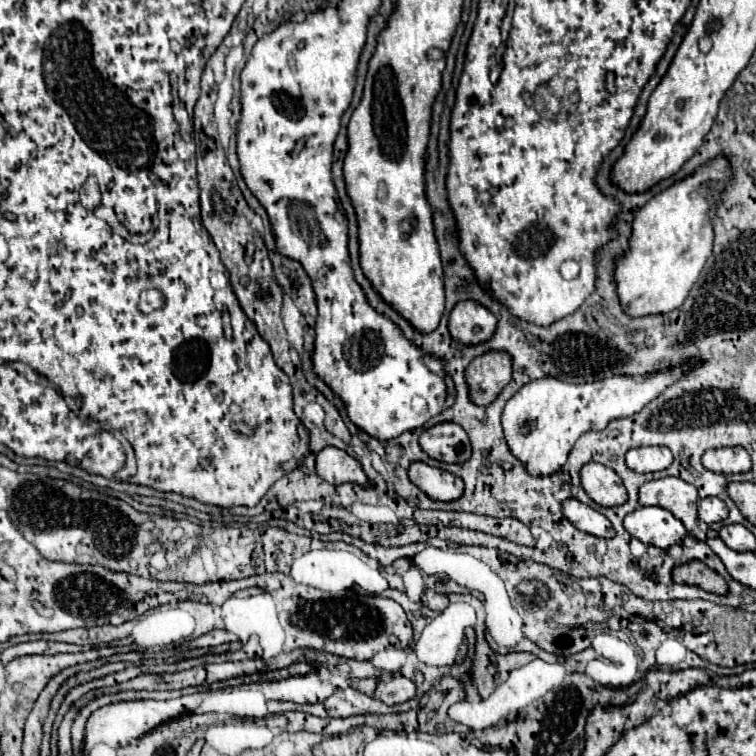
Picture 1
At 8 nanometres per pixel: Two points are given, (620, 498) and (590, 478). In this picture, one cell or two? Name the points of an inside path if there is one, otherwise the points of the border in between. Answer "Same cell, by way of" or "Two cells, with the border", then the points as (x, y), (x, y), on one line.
Same cell, by way of (594, 485)

